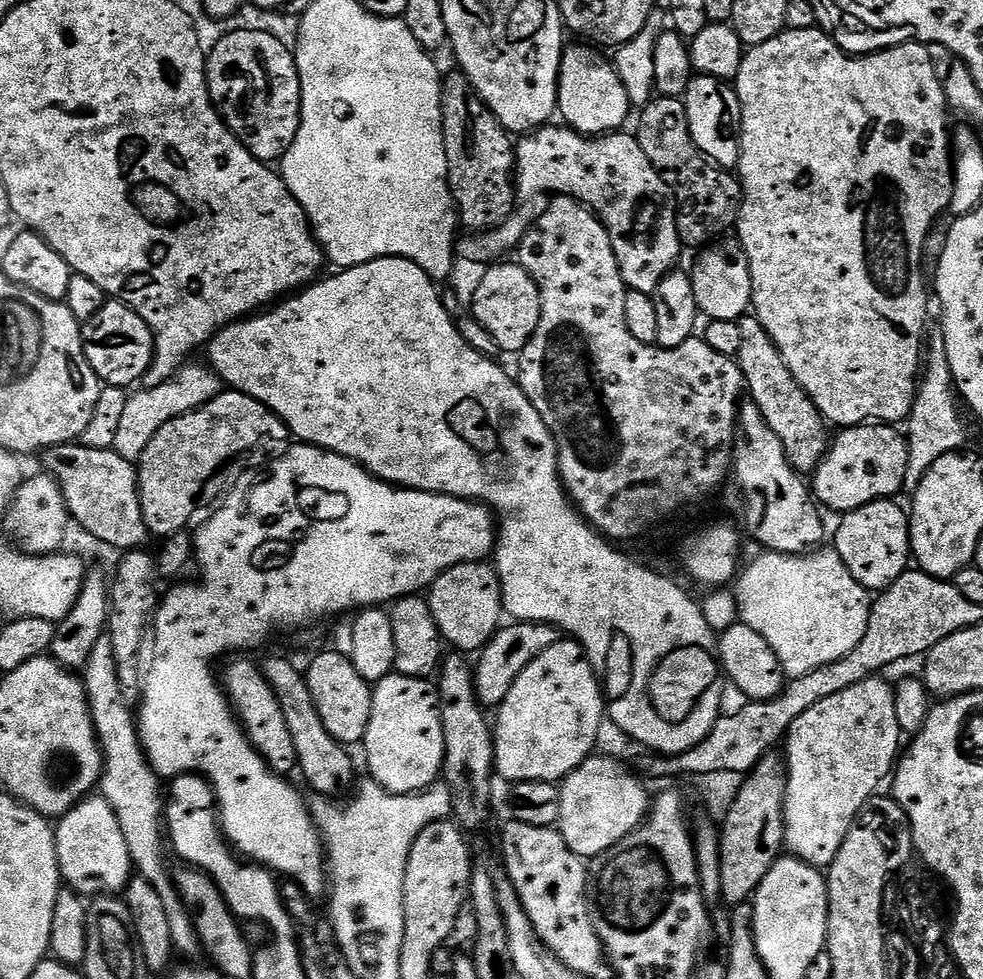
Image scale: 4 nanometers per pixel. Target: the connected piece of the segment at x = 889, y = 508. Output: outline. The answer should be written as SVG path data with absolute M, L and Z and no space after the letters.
M895 499L875 500L853 512L843 513L839 517L840 525L836 528L836 544L834 550L842 558L846 570L869 593L879 594L898 579L903 572L909 571L912 556L911 534L909 532L909 513L896 505Z

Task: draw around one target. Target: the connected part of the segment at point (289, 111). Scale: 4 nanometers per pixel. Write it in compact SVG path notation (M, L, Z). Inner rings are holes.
M228 30L212 52L207 53L206 71L208 93L213 104L218 106L228 129L248 147L254 158L265 162L283 160L300 125L300 75L296 69L295 55L270 34L253 30Z

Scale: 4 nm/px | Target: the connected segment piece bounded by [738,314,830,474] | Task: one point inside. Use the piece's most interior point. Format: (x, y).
(789, 411)

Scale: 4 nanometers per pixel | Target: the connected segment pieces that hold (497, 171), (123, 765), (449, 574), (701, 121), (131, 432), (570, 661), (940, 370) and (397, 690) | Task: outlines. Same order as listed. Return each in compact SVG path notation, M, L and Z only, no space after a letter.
M459 70L443 77L440 85L442 90L442 118L444 119L444 145L446 146L446 162L448 163L448 185L452 191L452 202L456 205L458 220L468 227L469 233L487 232L496 228L507 218L516 207L516 150L513 137L507 128L498 122L498 118L486 106L486 102L474 90L470 78Z
M105 634L98 640L94 646L94 651L90 656L90 662L87 663L82 672L84 688L87 690L88 704L91 707L92 721L95 724L96 737L100 741L101 752L104 755L104 772L101 776L100 794L114 810L115 817L118 818L118 824L122 829L123 837L126 840L127 849L130 850L133 869L157 891L161 897L161 903L165 907L165 913L169 920L169 929L173 951L180 957L184 956L185 961L198 962L204 956L204 947L200 942L200 936L197 934L196 925L191 912L185 906L180 896L180 892L176 888L175 879L172 877L171 871L165 865L164 848L166 850L166 842L162 831L162 794L160 798L159 776L153 771L152 765L148 761L148 757L144 753L144 749L140 744L140 736L137 721L134 712L128 708L124 692L122 690L121 673L117 666L117 660L114 658L113 640Z
M488 562L459 564L446 570L432 583L426 599L434 614L434 622L438 622L441 637L464 654L483 649L501 627L500 616L505 615L500 580L496 577L495 567Z
M696 74L682 99L690 134L700 153L718 168L735 169L740 163L740 99L735 87L727 80Z
M207 363L191 364L181 368L166 382L162 382L162 386L140 388L129 395L113 447L113 451L116 451L120 457L133 462L139 461L146 446L150 446L150 438L154 438L154 434L158 434L158 430L162 430L166 422L182 414L190 414L220 395L222 391L220 375Z
M562 638L550 650L542 650L534 662L518 674L506 698L494 716L494 772L507 782L521 784L527 780L563 781L581 762L593 755L600 723L606 720L606 696L598 674L593 670L584 647L571 638Z
M938 330L933 332L934 334L931 333L928 338L924 371L917 387L911 414L906 422L908 460L903 491L908 494L917 492L920 482L927 477L932 464L940 456L963 449L966 440L966 426L954 399L954 381L949 368L949 359L946 358L944 336Z
M393 674L382 678L372 688L372 713L362 741L364 756L368 759L371 779L382 785L387 792L405 796L411 792L423 792L437 783L444 766L444 739L440 717L440 693L435 683L409 676Z

